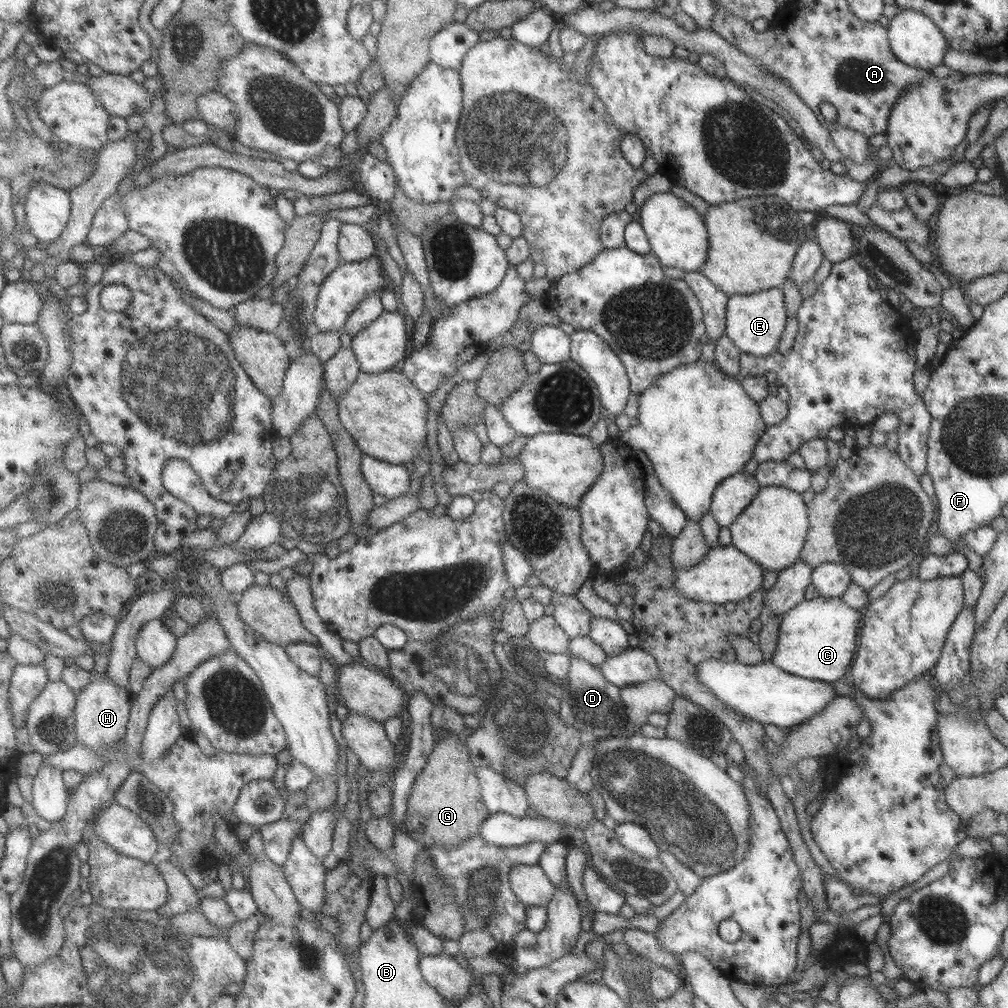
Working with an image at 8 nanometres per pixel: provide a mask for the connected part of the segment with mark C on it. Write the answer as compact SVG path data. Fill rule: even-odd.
M817 596L801 600L780 618L777 645L773 649L771 662L793 676L832 683L845 680L847 670L857 646L861 611L844 604L839 597L824 598Z

